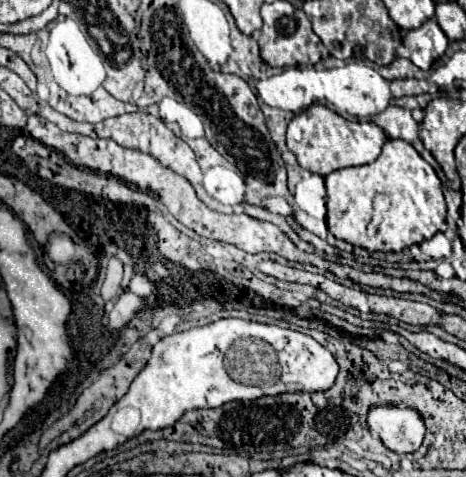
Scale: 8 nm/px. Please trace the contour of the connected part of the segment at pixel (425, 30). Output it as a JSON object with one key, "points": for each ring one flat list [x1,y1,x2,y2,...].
{"points":[[436,19,424,21,418,29,412,29,404,35,404,45,410,49,410,61,428,71,434,61,438,61,448,47,448,37,436,23]]}

